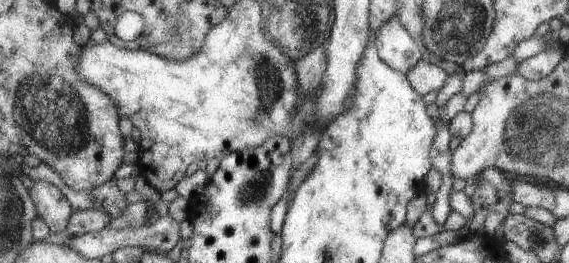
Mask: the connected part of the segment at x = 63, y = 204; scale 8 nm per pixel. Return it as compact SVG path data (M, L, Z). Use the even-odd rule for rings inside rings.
M36 181L30 191L50 232L65 232L74 210L63 191L47 181Z

